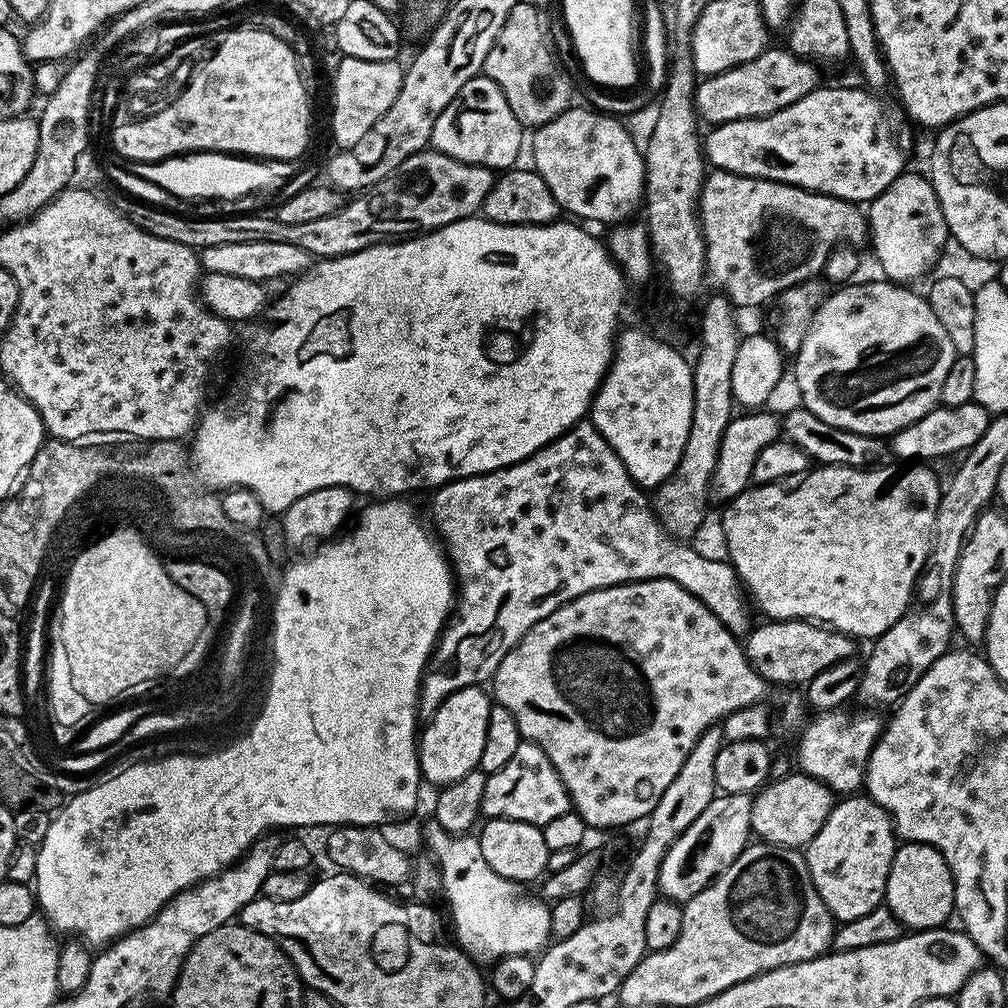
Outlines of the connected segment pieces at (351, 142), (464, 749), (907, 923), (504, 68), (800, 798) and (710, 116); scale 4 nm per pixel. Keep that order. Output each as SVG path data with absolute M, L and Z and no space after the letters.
M344 56L341 61L332 80L332 136L340 143L339 147L345 149L353 148L362 134L366 134L366 130L386 114L394 98L398 98L398 90L402 90L404 81L404 68L396 60Z
M480 686L463 688L445 698L435 712L427 717L425 726L418 736L420 774L425 781L435 786L458 782L466 774L477 771L486 746L486 726L490 726L490 710L494 700Z
M901 843L892 859L883 903L887 904L890 910L894 910L894 914L900 919L905 929L923 930L945 927L949 923L948 919L953 919L956 906L956 883L946 858L942 858L940 851L931 848L928 844Z
M517 2L514 10L510 10L506 22L502 22L502 30L498 30L498 38L494 38L494 46L490 46L490 54L486 54L483 75L490 77L498 90L502 90L521 126L532 130L558 118L558 114L565 112L573 103L572 84L560 69L548 45L540 12L532 4Z
M791 774L780 780L765 783L755 793L751 831L765 844L779 844L781 848L803 849L814 834L822 830L832 812L834 794L812 776Z
M769 47L750 62L701 79L696 85L696 111L699 119L709 120L709 125L715 126L735 120L769 116L798 102L798 98L806 98L806 94L821 87L820 72L816 69L819 67L813 61L802 60L794 53L780 48Z

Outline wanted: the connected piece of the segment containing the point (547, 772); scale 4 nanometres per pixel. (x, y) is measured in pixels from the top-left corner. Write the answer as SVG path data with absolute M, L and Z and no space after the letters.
M521 742L514 758L495 777L486 782L486 794L482 798L481 813L485 817L501 816L521 820L527 824L543 826L546 822L566 814L570 810L568 791L550 758L536 744Z

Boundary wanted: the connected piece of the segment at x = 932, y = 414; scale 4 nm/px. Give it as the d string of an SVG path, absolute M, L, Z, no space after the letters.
M975 402L958 406L937 406L918 418L918 422L893 434L890 437L890 452L900 460L908 460L904 462L932 462L928 460L940 460L955 452L963 454L974 446L974 442L978 442L978 438L982 438L982 434L986 434L989 419L990 413Z

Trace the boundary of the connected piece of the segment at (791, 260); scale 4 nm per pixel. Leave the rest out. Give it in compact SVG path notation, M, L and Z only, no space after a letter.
M712 170L707 173L704 185L700 191L698 201L698 219L700 231L704 233L704 245L706 246L706 272L709 277L716 279L716 284L721 293L732 301L737 309L756 308L759 304L767 305L769 302L782 295L786 290L790 290L799 284L805 284L807 280L819 277L824 271L826 262L830 254L838 247L844 245L860 246L866 240L866 216L860 212L855 203L851 200L839 200L833 196L827 196L821 192L807 192L804 188L799 188L793 184L783 184L777 180L763 180L757 176L739 176L733 172L721 172Z

